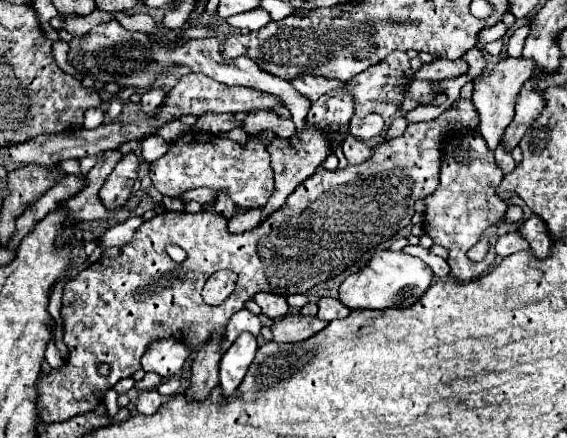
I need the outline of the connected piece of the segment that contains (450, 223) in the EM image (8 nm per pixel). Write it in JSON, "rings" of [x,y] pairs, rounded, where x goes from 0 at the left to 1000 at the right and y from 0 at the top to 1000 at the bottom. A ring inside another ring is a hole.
{"rings":[[[801,297],[790,311],[783,311],[780,329],[780,379],[776,379],[776,420],[765,443],[751,447],[751,479],[748,479],[748,530],[765,548],[765,557],[776,557],[790,571],[790,603],[794,626],[808,644],[829,644],[864,616],[875,603],[875,575],[871,557],[864,553],[864,584],[857,584],[850,598],[832,598],[822,575],[843,553],[854,521],[861,521],[871,507],[882,507],[889,498],[889,484],[896,466],[921,470],[921,507],[938,493],[938,479],[914,450],[899,457],[885,457],[875,443],[875,429],[885,416],[885,388],[871,370],[871,352],[857,338],[857,324],[850,320],[843,297]]]}

